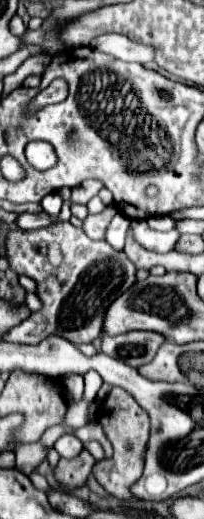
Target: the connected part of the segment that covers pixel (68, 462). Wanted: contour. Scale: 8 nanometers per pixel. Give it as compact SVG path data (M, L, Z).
M83 449L83 451L81 451L79 455L75 455L73 459L63 459L63 457L61 457L54 475L57 477L59 483L67 485L69 489L81 487L81 485L85 485L87 477L91 475L93 465L95 465L93 455L91 455L87 449Z

